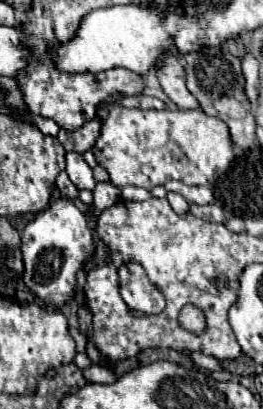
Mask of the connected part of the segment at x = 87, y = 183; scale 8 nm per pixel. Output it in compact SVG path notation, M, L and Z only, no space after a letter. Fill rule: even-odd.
M78 152L66 154L66 174L70 176L70 180L78 190L94 190L96 180L92 176L92 168L84 162L82 154Z

